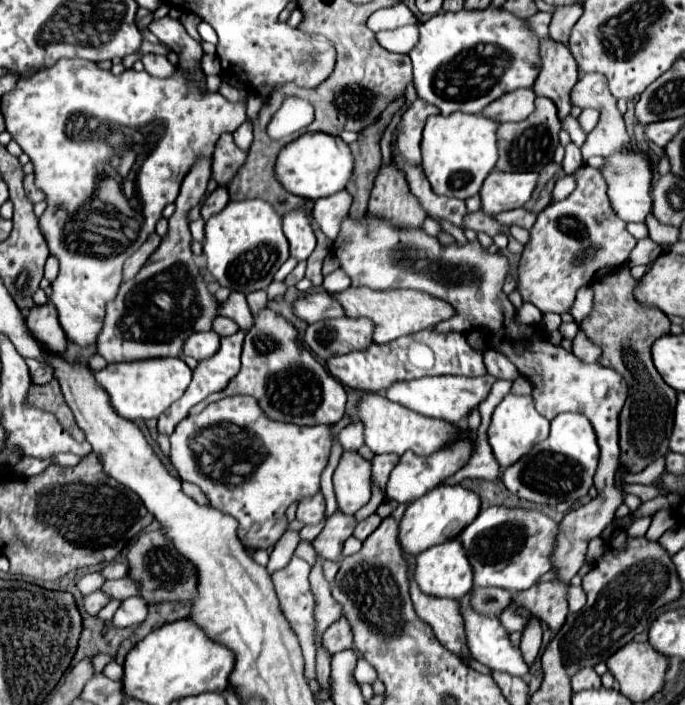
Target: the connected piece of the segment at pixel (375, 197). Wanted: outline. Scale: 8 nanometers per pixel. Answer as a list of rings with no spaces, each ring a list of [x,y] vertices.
[[[393,159],[379,169],[367,211],[401,227],[421,227],[423,219],[427,217],[421,203],[411,193],[403,171],[395,165]]]

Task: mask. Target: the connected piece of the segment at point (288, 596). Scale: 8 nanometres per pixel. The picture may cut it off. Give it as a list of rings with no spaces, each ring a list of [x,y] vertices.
[[[293,557],[289,561],[287,567],[271,573],[271,579],[275,583],[275,591],[277,591],[277,597],[279,597],[279,605],[281,605],[281,611],[285,615],[285,619],[289,621],[291,629],[295,631],[297,639],[299,639],[299,645],[303,649],[303,659],[305,659],[305,677],[316,680],[315,671],[315,629],[317,629],[317,623],[315,623],[315,617],[313,617],[313,611],[315,611],[315,597],[311,593],[311,585],[309,585],[309,563],[299,559],[299,557]]]

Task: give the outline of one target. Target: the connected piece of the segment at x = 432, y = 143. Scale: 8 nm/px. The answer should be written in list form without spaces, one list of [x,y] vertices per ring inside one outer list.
[[[457,111],[449,117],[433,115],[427,119],[421,137],[421,165],[437,195],[467,199],[479,193],[485,177],[489,175],[489,171],[493,171],[499,159],[495,131],[495,121],[489,121],[483,115],[471,115],[463,111]]]

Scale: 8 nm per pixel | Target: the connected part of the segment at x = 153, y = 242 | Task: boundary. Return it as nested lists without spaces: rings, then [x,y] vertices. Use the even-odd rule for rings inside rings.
[[[153,233],[127,261],[125,261],[125,269],[123,269],[123,279],[129,281],[137,275],[137,271],[145,265],[145,261],[149,259],[149,255],[153,253],[153,249],[157,249],[161,243],[161,237],[157,233]]]

